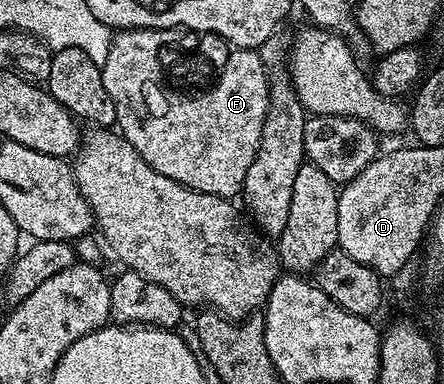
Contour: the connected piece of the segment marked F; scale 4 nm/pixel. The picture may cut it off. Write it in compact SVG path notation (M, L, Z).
M141 30L119 31L110 41L108 58L100 67L104 87L116 106L117 131L138 151L140 158L144 158L152 170L164 174L164 178L172 178L176 183L204 194L237 197L245 182L245 174L256 158L269 108L267 69L260 56L255 49L238 48L238 56L230 60L230 68L226 68L226 76L222 76L222 84L218 84L218 92L210 92L210 96L202 96L202 100L182 100L182 96L170 96L170 92L158 88L154 48L158 48L158 40L144 35Z

